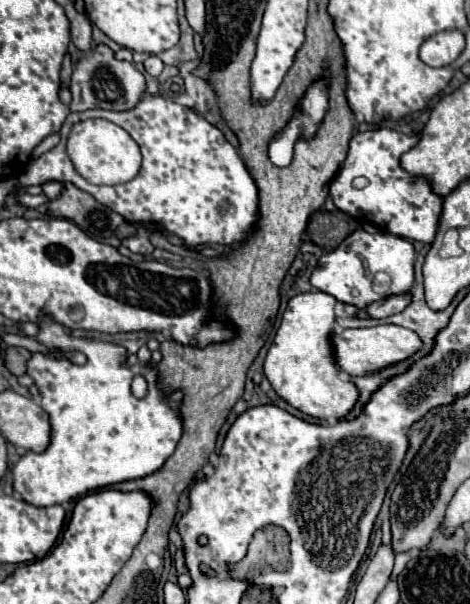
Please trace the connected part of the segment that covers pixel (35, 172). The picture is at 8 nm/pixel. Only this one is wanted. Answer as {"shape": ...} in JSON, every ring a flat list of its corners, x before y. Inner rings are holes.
{"shape":[[161,96,141,98,133,110,125,112,101,108,71,112,61,128,61,142,33,160,23,174,23,186,41,186,51,180,73,182,77,188,89,192,97,202,121,214,127,222,157,224,161,230,183,238,189,248,207,244,241,244,253,230,259,216,257,186,249,176,241,156,225,140,221,130,191,108],[87,118,107,118,125,128,139,144,143,164,133,180,119,186,95,186,73,168,65,150,65,142,71,126]]}

